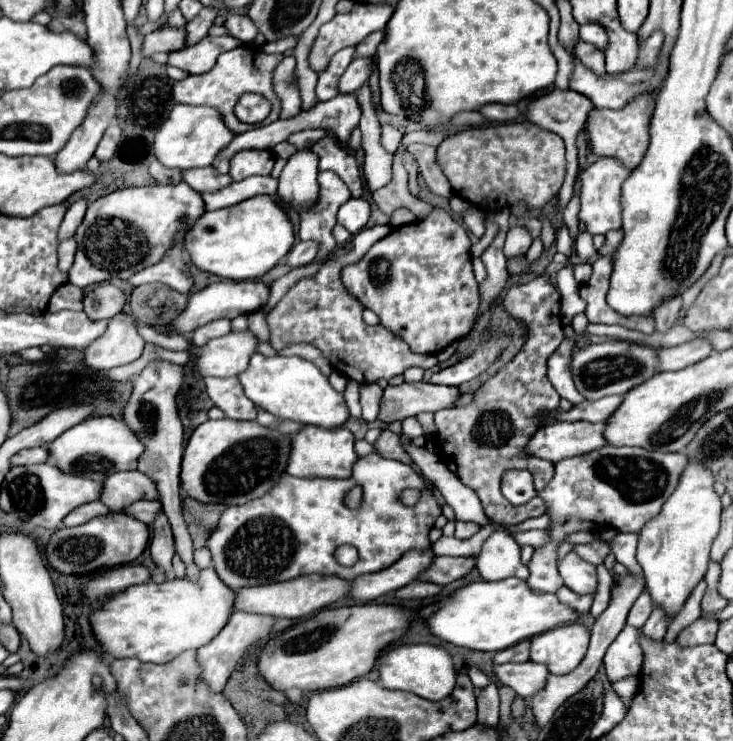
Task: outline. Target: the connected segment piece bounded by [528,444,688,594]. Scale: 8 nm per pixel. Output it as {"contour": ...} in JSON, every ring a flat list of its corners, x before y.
{"contour":[[604,446,600,450,564,458,556,464,556,474,548,482,548,486,538,492,552,516,550,534,552,542,536,548,528,570,528,586,534,592,556,592,564,586,558,566,556,566,556,548,564,540,566,534,576,530,594,530,594,528,616,528,618,532,634,532,638,534,642,526,658,514,668,496,676,490,682,468,688,458,680,452,658,452,658,450,642,450,628,446]]}

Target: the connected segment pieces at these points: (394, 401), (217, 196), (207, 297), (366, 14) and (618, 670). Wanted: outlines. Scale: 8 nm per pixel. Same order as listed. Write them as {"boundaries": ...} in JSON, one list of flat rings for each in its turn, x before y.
{"boundaries":[[[428,382,388,386,380,402,380,420,390,424,416,416,418,412,438,412,444,408,454,408,460,398,460,390,454,386,436,386]],[[250,176,242,182,232,182,230,186,212,192,212,194,202,194,206,210,218,210,218,208,226,208,232,204,238,204,242,200,260,196,260,194,268,194,274,196,278,190,278,180,272,176]],[[222,280,216,284,206,286,204,290,194,292,188,298,188,306,182,314,178,314,178,318,174,318,174,322,170,322,170,330,176,334,190,334,196,328,218,320,218,318,236,318,238,314,252,314,256,310,260,310,266,300,268,300,268,286,260,280,242,280,242,282,234,282,234,280]],[[354,4,352,12,348,14,336,14,330,22,322,24,320,26,320,32,312,44,312,50,310,50,310,56,308,56,308,64,314,72,322,72,322,68,330,62,330,58,346,48,346,46,356,46,360,44,370,32,376,32,376,30,384,30,388,20,392,18,392,12,394,12,394,6,390,4]],[[624,626,624,630,614,640,614,644,608,648,604,656,604,666,610,682,618,682,632,674,638,676,642,672,644,652,638,638,640,638,640,630,632,626]]]}

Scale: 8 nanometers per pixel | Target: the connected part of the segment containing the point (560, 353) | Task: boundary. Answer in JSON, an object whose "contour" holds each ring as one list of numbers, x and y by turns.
{"contour":[[564,338,564,342,558,346,558,350,554,350,554,354,550,354,548,358,548,380,552,382,552,386,556,388,556,392,566,398,572,404,582,402,582,394,576,390,572,374,570,374,570,362,572,362,572,354,574,354,574,342]]}

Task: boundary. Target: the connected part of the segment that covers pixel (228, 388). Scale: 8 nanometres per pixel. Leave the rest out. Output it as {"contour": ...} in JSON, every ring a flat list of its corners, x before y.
{"contour":[[238,376,234,378,204,378,206,392,212,398,212,402,224,410,226,418,230,420,256,420,256,406,250,402,242,390,242,384,238,382]]}

